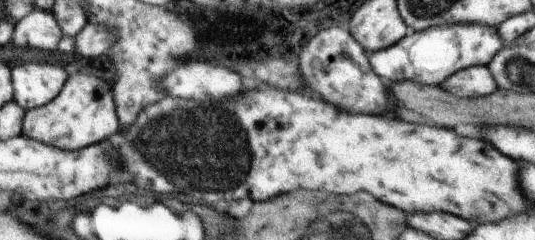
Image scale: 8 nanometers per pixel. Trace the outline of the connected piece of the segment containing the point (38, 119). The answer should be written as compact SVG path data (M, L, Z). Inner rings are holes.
M74 73L53 102L25 113L21 134L58 149L76 151L109 139L120 127L113 87L94 75Z

